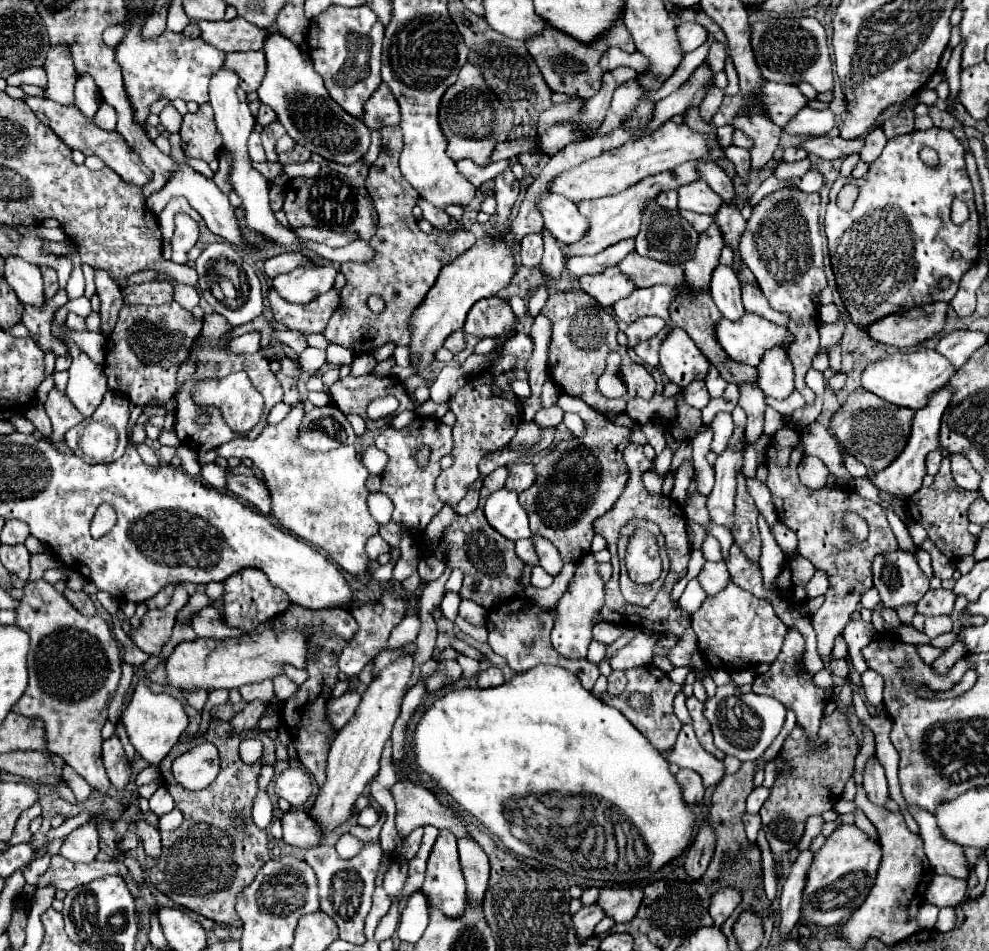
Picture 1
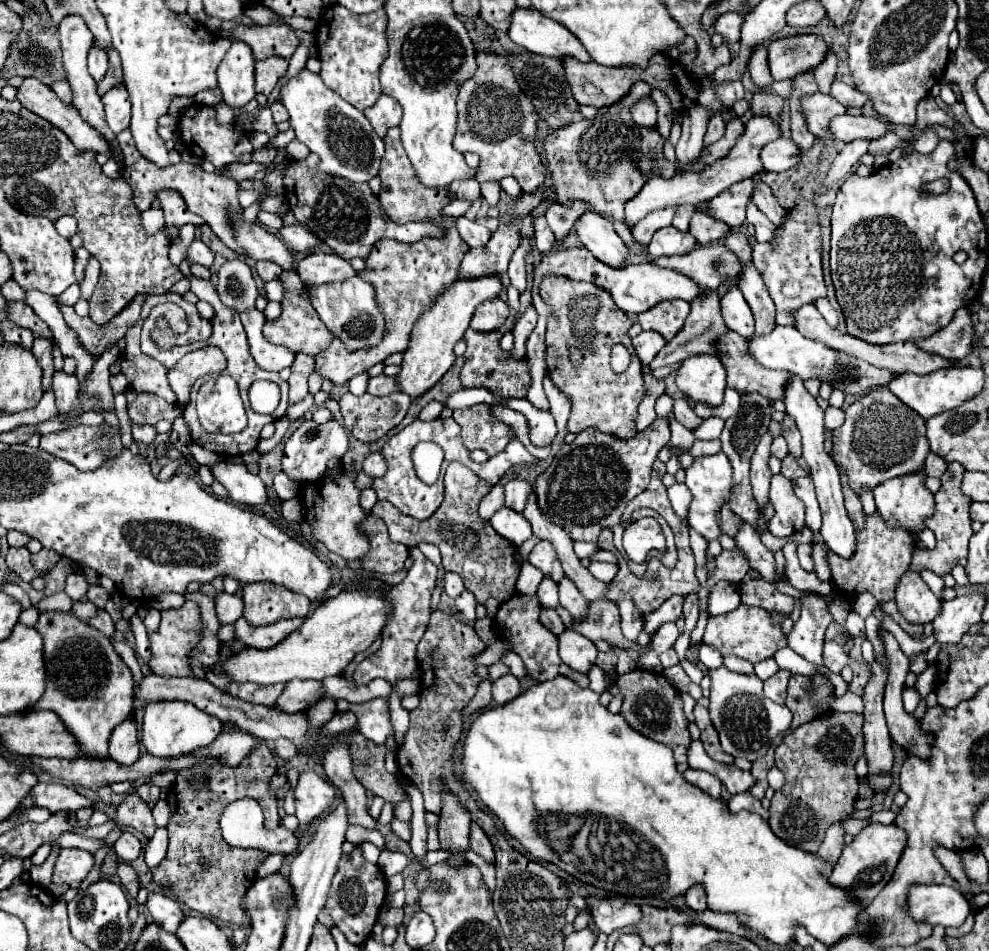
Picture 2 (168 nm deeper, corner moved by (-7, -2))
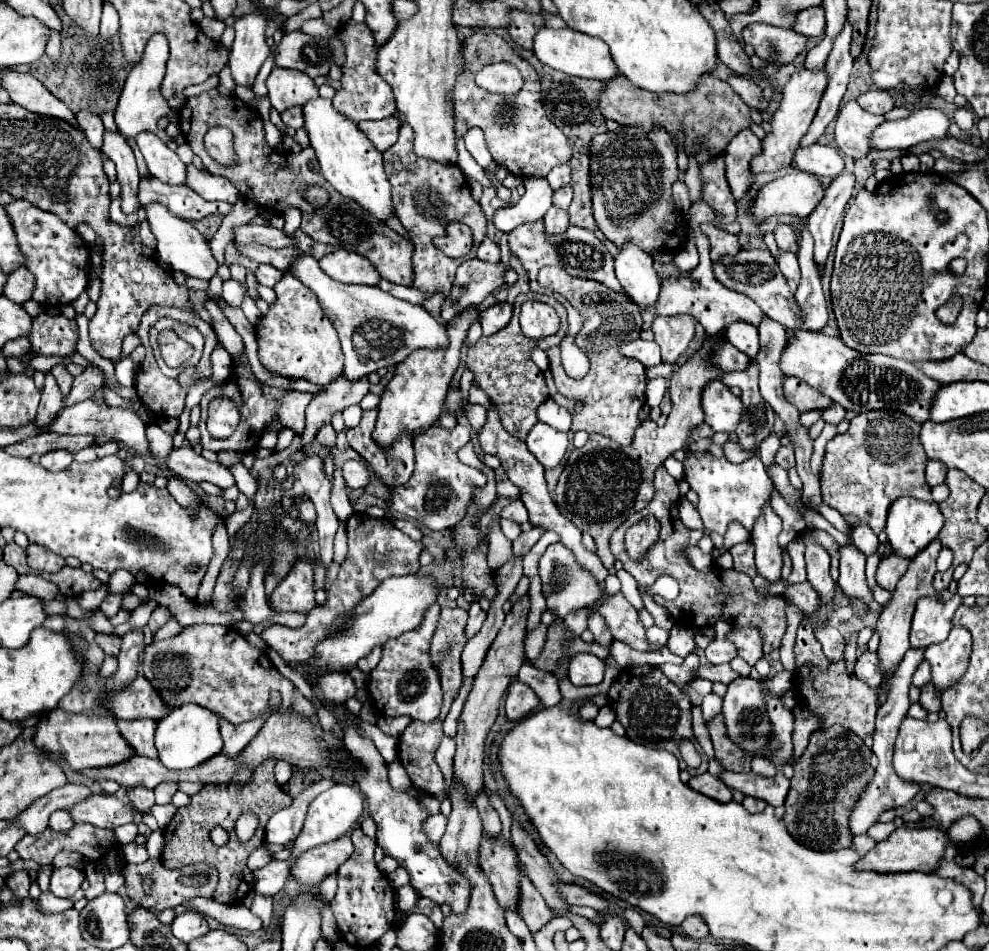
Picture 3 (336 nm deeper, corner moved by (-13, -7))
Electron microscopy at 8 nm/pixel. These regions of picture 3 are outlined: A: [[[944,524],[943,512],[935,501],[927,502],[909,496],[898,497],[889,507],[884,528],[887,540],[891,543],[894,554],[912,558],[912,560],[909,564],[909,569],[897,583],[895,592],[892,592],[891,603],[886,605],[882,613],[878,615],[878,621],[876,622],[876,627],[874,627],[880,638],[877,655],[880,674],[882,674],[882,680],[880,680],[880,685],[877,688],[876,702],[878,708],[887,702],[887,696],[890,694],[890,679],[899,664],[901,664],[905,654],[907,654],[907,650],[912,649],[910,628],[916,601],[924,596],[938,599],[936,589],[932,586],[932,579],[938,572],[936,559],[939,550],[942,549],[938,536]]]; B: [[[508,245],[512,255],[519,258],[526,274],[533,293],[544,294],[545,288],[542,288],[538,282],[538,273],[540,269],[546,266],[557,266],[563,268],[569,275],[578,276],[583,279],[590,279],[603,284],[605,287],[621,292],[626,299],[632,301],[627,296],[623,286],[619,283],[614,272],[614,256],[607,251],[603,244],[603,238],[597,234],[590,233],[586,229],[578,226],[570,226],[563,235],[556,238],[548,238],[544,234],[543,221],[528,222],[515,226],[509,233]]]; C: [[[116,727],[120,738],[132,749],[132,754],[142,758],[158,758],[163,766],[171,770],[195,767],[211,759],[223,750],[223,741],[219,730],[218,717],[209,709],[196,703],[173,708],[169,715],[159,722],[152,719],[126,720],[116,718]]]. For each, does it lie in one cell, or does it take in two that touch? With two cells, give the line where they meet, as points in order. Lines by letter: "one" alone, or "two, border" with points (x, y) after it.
A: two, border (937, 538), (931, 540), (912, 558)
B: one
C: two, border (156, 722), (153, 743), (158, 757)

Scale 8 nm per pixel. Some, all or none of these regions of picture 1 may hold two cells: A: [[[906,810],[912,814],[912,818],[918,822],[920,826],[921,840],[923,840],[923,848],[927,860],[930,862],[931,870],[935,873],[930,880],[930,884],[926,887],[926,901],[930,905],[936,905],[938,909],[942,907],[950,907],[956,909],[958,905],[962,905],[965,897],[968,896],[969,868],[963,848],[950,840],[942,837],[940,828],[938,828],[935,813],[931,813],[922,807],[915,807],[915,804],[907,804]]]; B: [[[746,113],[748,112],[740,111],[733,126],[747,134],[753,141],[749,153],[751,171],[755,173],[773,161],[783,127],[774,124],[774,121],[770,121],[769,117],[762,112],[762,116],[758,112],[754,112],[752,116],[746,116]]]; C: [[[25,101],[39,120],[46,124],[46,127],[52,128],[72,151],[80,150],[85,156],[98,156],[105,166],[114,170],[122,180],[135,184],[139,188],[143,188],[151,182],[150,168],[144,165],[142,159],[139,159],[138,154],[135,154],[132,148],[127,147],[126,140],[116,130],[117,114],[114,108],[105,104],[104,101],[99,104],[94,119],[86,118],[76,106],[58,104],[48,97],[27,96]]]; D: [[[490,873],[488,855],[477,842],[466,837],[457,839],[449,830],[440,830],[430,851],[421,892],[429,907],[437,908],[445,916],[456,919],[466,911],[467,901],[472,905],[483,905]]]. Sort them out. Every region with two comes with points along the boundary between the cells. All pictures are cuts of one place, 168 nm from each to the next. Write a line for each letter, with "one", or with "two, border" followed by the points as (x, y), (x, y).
A: two, border (934, 874), (946, 873), (956, 878), (966, 879)
B: one
C: two, border (93, 119), (99, 127), (115, 130)
D: two, border (457, 839), (458, 863), (464, 879), (467, 900)

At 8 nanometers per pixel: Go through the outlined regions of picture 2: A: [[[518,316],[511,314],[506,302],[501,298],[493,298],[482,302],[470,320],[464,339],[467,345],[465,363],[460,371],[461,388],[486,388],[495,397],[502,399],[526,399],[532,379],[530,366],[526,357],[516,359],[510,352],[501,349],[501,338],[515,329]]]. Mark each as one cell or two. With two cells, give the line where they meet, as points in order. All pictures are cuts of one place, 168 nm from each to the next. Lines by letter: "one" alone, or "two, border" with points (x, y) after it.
A: two, border (511, 314), (498, 328), (490, 332), (477, 331), (469, 327)

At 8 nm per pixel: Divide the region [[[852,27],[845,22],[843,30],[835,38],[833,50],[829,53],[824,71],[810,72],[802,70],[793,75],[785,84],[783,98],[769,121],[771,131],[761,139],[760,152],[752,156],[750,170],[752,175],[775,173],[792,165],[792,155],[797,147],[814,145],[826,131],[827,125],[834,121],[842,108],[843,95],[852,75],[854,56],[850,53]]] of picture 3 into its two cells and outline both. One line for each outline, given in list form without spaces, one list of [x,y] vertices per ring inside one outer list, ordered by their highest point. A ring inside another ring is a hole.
[[[845,22],[843,30],[835,38],[833,50],[824,65],[824,78],[827,84],[824,86],[823,96],[820,96],[813,122],[804,137],[800,139],[802,147],[814,145],[842,108],[841,99],[847,90],[854,63],[854,56],[850,53],[851,40],[852,27],[850,23]]]
[[[802,70],[789,79],[783,89],[783,98],[781,103],[778,104],[779,109],[773,113],[769,121],[771,131],[761,139],[760,152],[752,156],[750,161],[752,175],[775,173],[792,165],[793,152],[796,151],[797,147],[800,147],[800,139],[804,137],[811,122],[813,122],[816,108],[819,106],[820,96],[823,96],[825,84],[827,84],[827,81],[824,78],[824,71],[810,72]]]

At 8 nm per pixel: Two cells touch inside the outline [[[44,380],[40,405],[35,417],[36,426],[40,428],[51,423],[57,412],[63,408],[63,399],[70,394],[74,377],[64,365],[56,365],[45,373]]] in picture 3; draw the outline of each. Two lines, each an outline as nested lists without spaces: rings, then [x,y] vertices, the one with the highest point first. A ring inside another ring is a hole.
[[[56,365],[56,367],[53,367],[53,369],[50,371],[55,377],[62,397],[68,397],[72,389],[74,377],[70,375],[69,371],[67,371],[67,368],[65,368],[64,365]]]
[[[51,371],[45,373],[45,384],[42,388],[40,405],[35,417],[36,426],[42,428],[51,423],[57,412],[63,408],[63,397]]]

